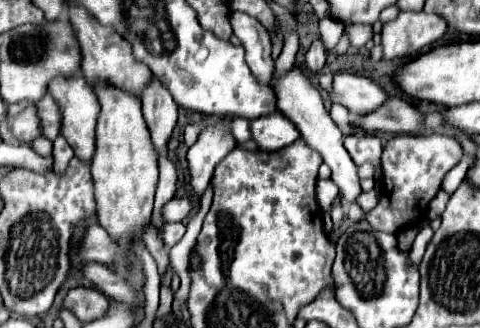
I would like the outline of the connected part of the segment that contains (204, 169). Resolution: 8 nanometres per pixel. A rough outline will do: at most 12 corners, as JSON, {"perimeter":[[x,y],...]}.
{"perimeter":[[223,124],[187,150],[191,188],[205,194],[215,166],[235,148]]}

